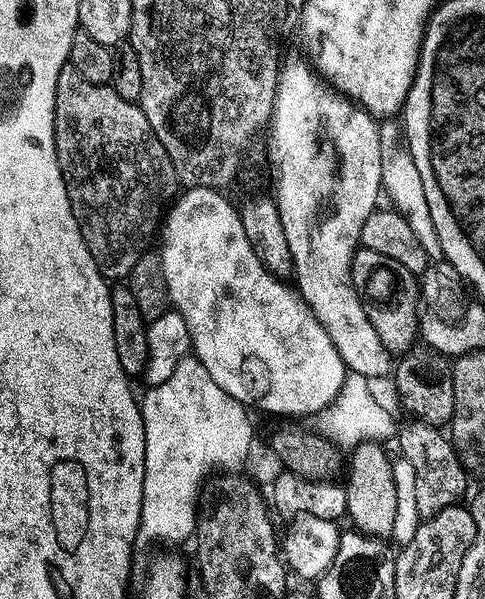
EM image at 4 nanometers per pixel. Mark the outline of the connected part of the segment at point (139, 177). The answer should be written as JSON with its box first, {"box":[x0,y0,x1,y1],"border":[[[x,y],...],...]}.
{"box":[55,66,179,278],"border":[[[65,66],[57,78],[57,90],[55,91],[55,149],[59,159],[59,169],[69,194],[71,209],[77,218],[77,226],[81,230],[81,238],[85,242],[93,262],[99,268],[99,273],[105,278],[112,278],[111,276],[117,276],[113,278],[126,278],[133,270],[133,266],[137,266],[139,259],[152,247],[151,239],[154,236],[156,239],[161,228],[161,221],[165,216],[165,209],[176,199],[175,187],[179,184],[178,178],[175,177],[176,169],[167,159],[165,149],[159,145],[159,139],[153,134],[153,130],[149,126],[149,118],[145,118],[143,109],[139,107],[136,101],[121,98],[121,94],[117,94],[117,90],[110,84],[85,82],[85,78],[81,78],[81,74],[77,74],[75,68]]]}

